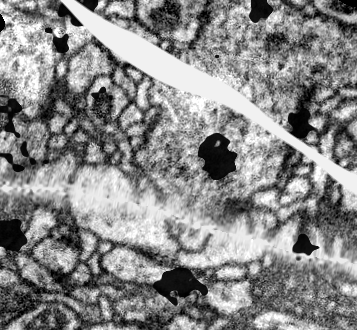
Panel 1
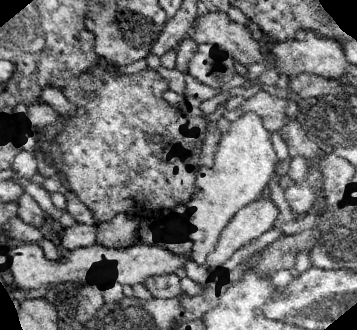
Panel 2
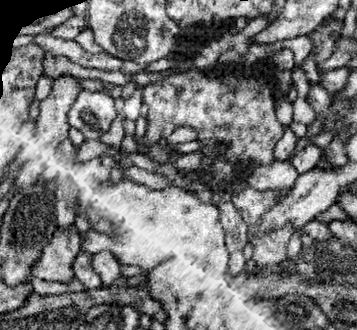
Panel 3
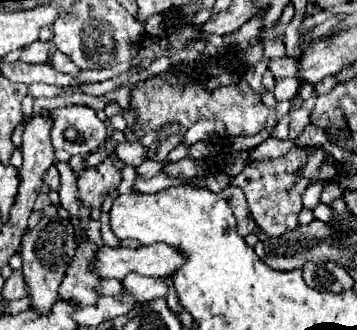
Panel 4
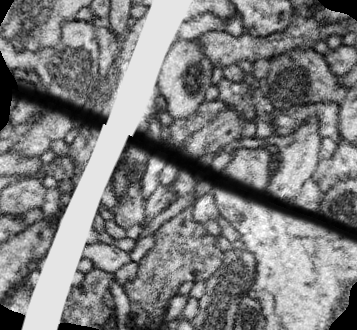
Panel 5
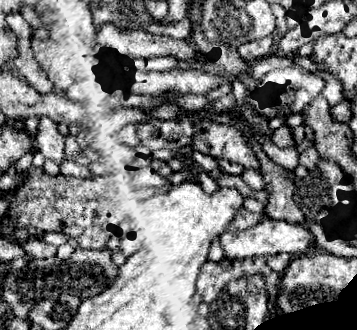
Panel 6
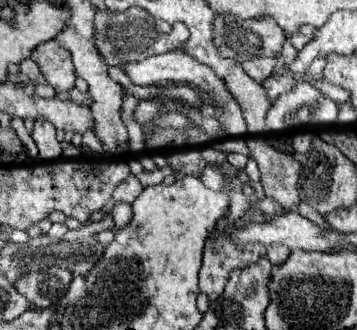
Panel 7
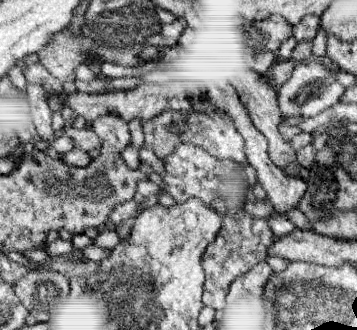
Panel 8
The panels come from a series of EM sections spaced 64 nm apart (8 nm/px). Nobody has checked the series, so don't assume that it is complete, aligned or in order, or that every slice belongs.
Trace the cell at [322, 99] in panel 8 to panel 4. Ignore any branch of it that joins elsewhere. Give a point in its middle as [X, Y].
[76, 129]

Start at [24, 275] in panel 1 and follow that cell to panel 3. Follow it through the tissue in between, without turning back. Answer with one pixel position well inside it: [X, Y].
[53, 265]

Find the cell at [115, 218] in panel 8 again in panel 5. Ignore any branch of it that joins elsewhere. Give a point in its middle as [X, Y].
[205, 209]

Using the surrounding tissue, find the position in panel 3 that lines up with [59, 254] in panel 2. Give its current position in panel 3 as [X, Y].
[332, 162]

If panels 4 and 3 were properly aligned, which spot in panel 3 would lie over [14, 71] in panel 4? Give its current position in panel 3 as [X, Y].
[43, 42]

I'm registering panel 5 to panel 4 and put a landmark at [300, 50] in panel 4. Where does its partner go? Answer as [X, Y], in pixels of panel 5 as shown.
[26, 225]

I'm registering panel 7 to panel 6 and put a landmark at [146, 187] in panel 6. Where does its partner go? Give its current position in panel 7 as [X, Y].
[149, 175]

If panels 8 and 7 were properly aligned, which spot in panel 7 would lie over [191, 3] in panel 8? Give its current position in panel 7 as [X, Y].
[192, 10]

